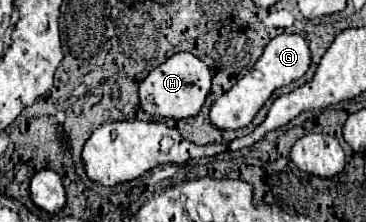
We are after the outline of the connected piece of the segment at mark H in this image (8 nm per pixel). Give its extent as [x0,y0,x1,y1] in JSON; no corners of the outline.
[139,53,211,119]

